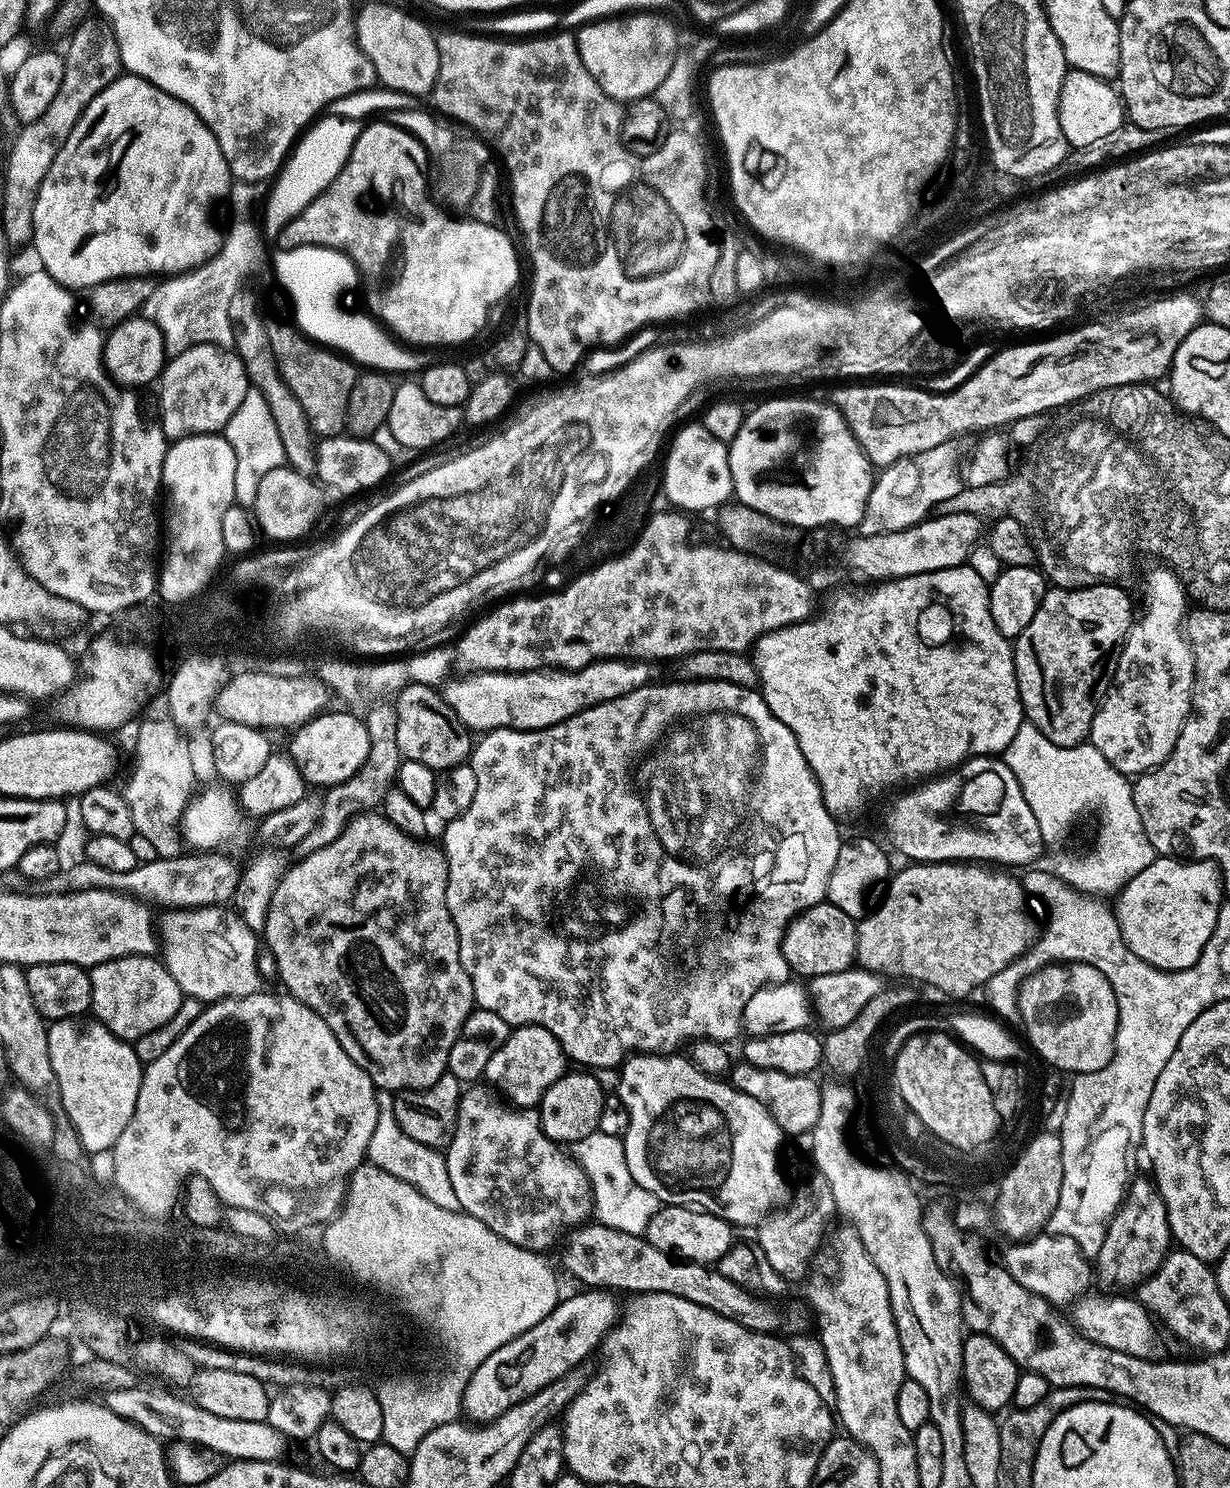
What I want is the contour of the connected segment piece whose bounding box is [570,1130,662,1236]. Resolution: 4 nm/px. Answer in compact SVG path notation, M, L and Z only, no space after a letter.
M599 1130L586 1134L577 1144L571 1145L570 1155L586 1174L592 1187L594 1216L599 1223L614 1230L635 1236L647 1233L654 1214L662 1207L658 1197L650 1190L642 1190L626 1166L624 1141L621 1137L602 1134Z

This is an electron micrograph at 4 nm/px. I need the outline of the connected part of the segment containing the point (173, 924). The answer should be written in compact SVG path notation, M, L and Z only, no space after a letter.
M228 906L194 908L191 910L168 910L158 926L158 936L162 943L162 959L170 970L174 982L185 996L193 996L201 1002L227 1000L230 996L249 996L265 987L260 977L260 964L256 961L257 933L240 918L240 913Z

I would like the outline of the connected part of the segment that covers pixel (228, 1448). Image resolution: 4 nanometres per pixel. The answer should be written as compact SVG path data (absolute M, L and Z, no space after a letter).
M137 1386L130 1390L110 1391L105 1393L104 1404L116 1416L139 1426L162 1442L197 1444L222 1454L228 1460L279 1461L285 1457L283 1454L288 1444L287 1439L267 1421L245 1422L221 1418L197 1406L183 1395L161 1389Z

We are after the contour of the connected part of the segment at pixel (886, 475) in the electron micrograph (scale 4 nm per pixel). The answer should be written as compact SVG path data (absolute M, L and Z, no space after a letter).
M935 447L920 454L907 456L889 464L873 481L866 510L856 527L857 535L896 533L927 519L942 502L954 498L964 487L963 479L956 478L955 454L952 447Z

